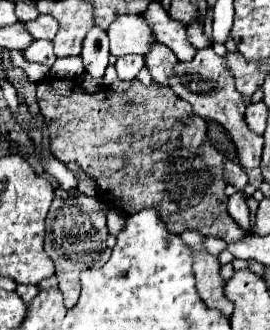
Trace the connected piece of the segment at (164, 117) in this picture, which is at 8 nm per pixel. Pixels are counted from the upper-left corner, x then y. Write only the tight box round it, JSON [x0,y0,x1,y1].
[36,77,250,243]

